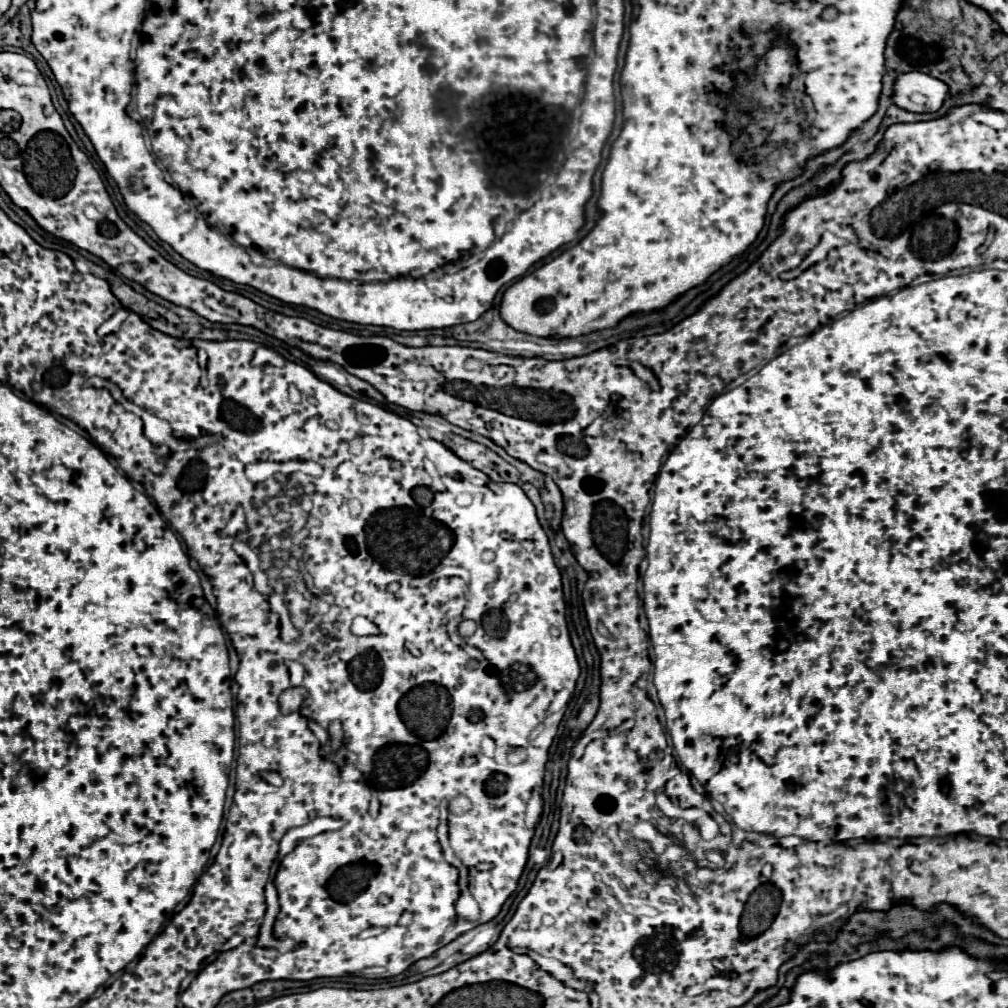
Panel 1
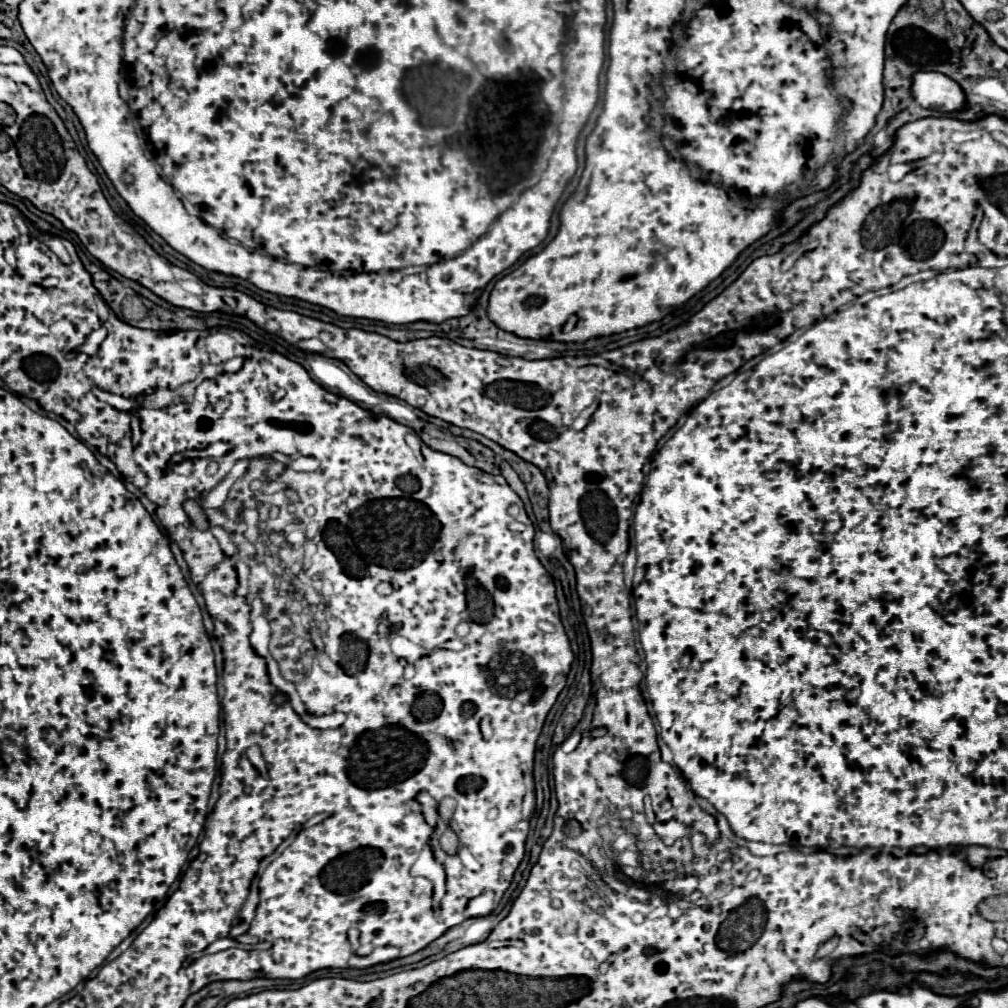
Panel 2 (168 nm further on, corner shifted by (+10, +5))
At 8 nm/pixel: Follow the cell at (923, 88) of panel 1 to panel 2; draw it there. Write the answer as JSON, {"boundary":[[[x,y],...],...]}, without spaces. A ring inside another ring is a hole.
{"boundary":[[[919,71],[917,75],[913,75],[911,91],[921,107],[937,109],[943,113],[965,111],[969,107],[961,85],[943,73]]]}

